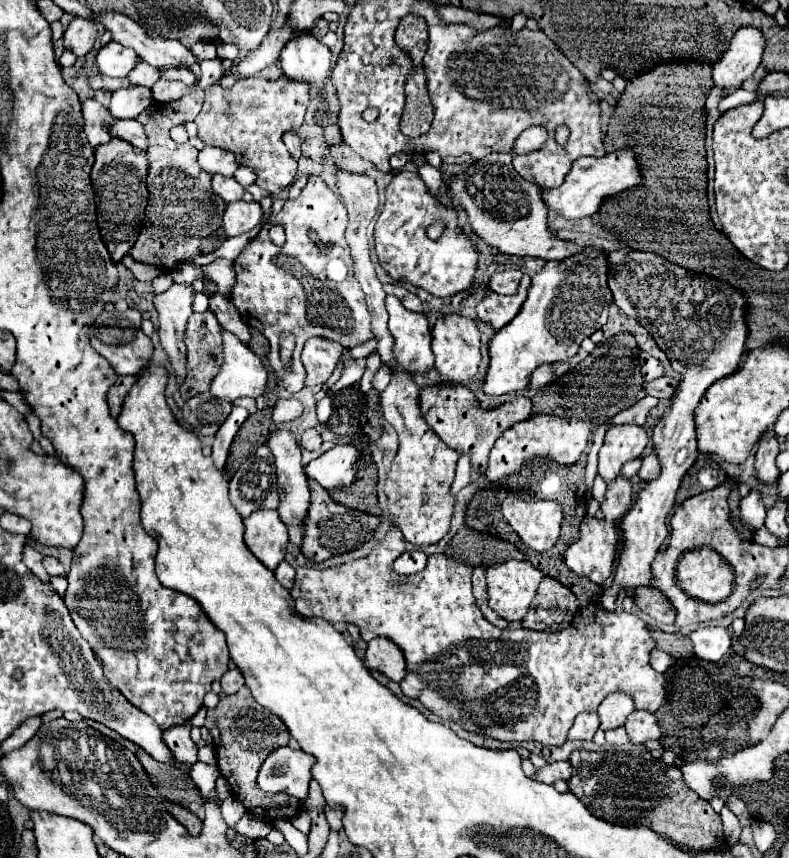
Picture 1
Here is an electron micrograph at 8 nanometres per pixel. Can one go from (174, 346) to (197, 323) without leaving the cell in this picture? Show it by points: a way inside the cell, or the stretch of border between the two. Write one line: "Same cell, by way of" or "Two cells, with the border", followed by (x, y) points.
Two cells, with the border (180, 387), (183, 384), (183, 379), (186, 379), (187, 376), (187, 348), (184, 335), (186, 333), (188, 318), (190, 318), (190, 316), (193, 313)

